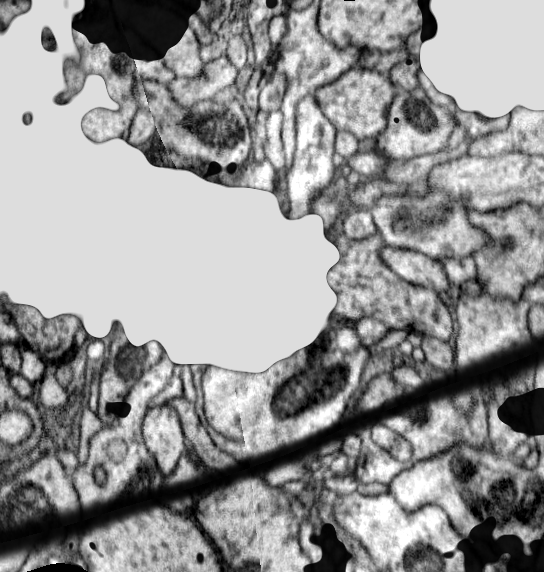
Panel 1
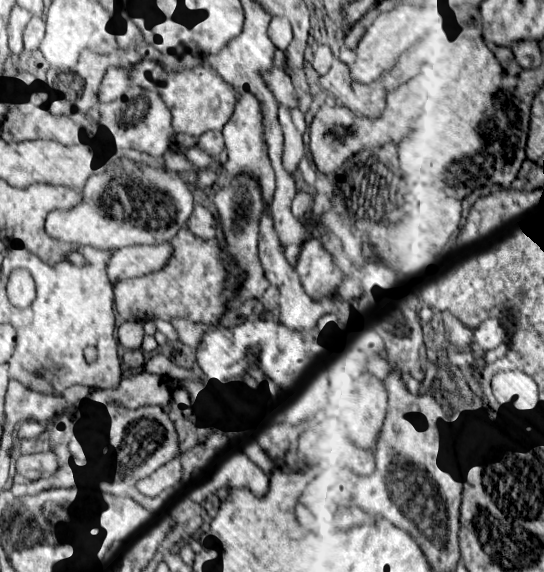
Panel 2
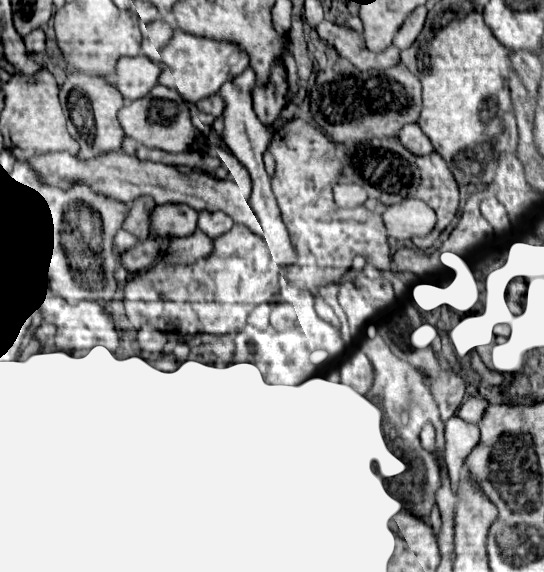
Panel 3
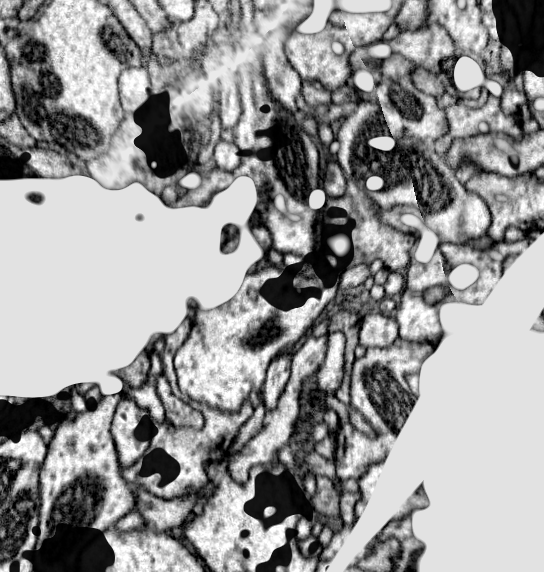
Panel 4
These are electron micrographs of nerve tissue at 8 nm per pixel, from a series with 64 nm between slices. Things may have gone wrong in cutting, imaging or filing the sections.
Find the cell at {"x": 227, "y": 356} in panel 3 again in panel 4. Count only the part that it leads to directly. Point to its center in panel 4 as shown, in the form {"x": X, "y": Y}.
{"x": 352, "y": 277}

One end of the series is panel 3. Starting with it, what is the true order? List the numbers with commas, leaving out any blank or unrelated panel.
3, 1, 2, 4

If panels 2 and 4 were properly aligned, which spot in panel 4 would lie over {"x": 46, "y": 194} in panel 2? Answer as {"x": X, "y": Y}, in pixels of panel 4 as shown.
{"x": 486, "y": 185}

